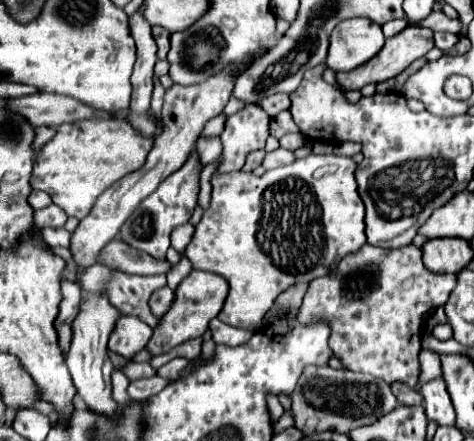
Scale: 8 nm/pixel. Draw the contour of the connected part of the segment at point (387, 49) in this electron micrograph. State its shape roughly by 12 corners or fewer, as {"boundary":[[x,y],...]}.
{"boundary":[[406,27],[368,65],[336,73],[342,91],[402,73],[434,47],[430,29]]}

